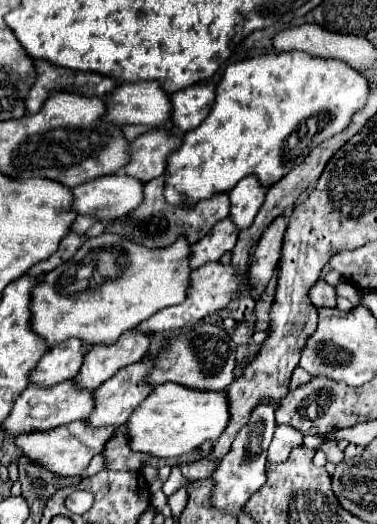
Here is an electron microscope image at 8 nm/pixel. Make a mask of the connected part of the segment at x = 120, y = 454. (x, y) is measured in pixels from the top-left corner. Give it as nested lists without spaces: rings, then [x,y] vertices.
[[[121,430],[113,432],[101,454],[109,470],[139,470],[141,464],[151,458],[147,454],[131,454],[131,450],[127,450],[127,436],[121,434]]]

